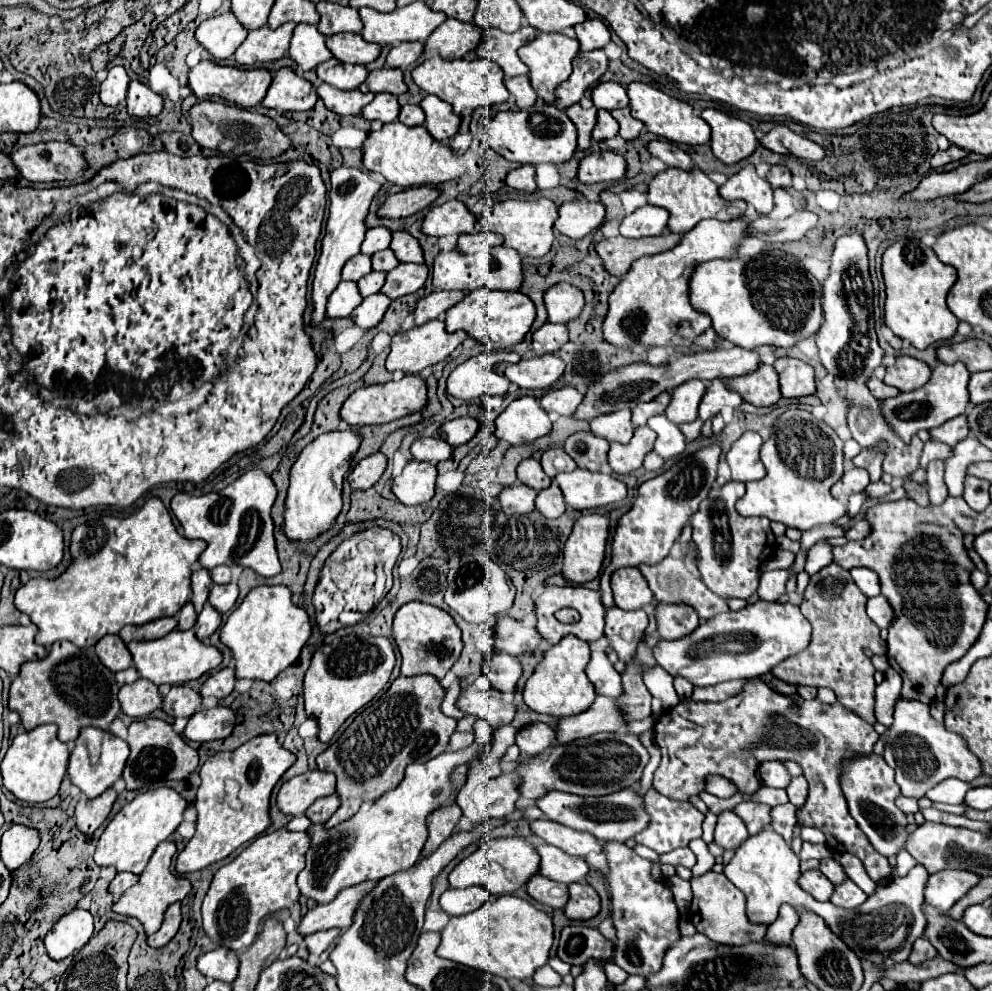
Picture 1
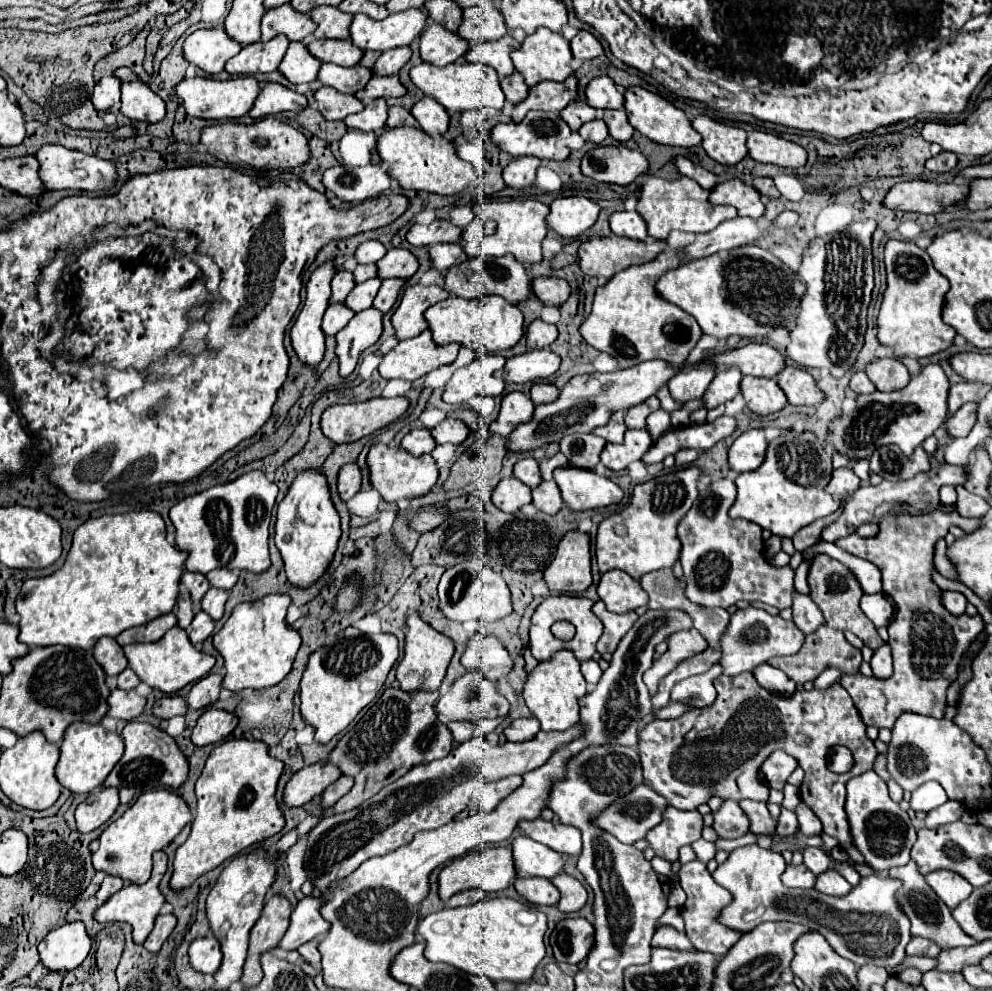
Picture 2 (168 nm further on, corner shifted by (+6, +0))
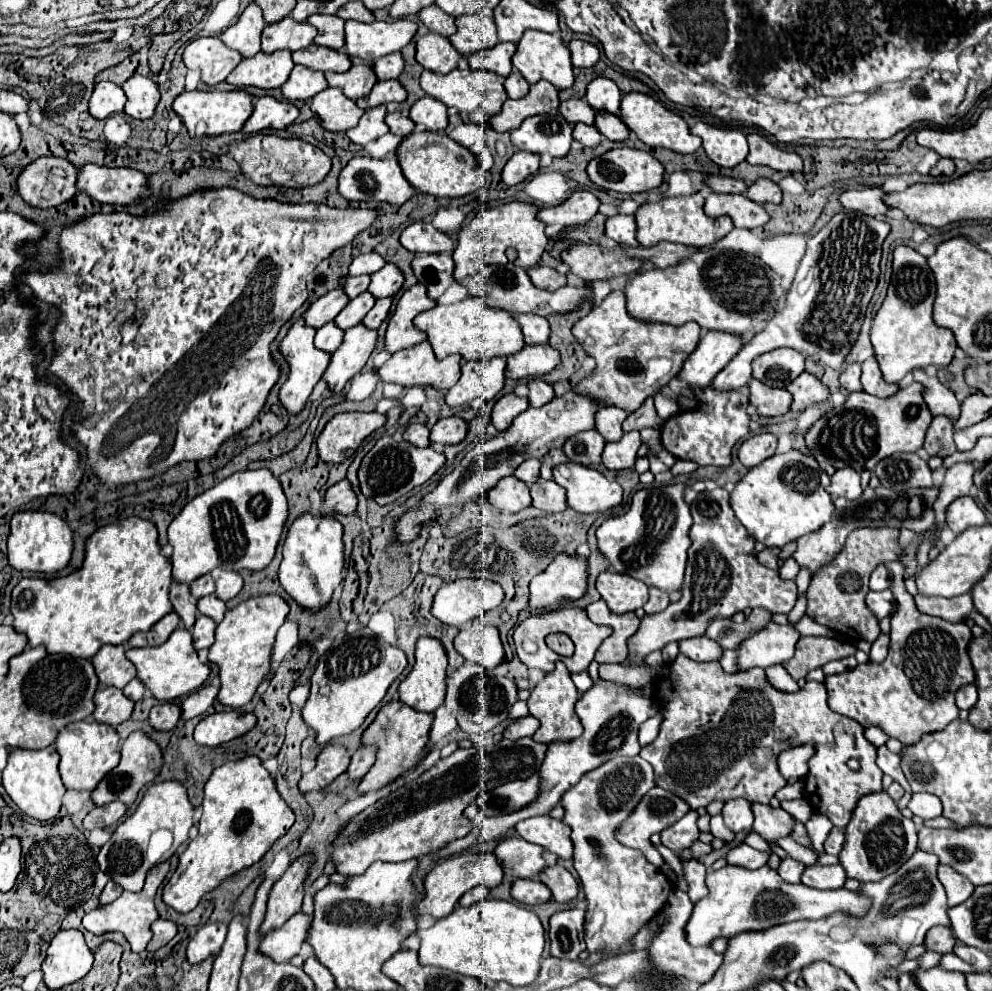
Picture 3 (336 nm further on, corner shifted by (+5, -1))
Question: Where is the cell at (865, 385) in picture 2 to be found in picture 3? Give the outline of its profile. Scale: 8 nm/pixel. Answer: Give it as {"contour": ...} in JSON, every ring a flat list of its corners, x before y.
{"contour":[[851,363,851,365,847,365,843,371,841,371,841,377,839,377,839,381,841,381,841,385,851,393,851,391,861,391,861,381,859,381,859,377,861,377,861,365,859,363]]}

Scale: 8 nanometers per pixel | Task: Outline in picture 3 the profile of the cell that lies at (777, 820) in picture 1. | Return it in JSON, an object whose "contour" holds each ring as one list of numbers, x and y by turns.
{"contour":[[797,823,797,825,795,825,795,831,791,833,791,837,793,837,797,843,801,843,803,847,809,847,809,849,813,849,813,845,811,845,811,839,809,839,809,835,807,835,807,831,805,831,805,825,803,825,803,823]]}

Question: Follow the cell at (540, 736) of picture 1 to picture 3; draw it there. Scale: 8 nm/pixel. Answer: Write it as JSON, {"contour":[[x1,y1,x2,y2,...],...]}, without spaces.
{"contour":[[527,715,527,717,523,717,523,719,513,721,513,723,503,731,503,737,505,737,505,739,511,739,511,741,517,741,517,739,523,739,523,737,531,737,537,729,539,729,539,721,537,721,533,715]]}

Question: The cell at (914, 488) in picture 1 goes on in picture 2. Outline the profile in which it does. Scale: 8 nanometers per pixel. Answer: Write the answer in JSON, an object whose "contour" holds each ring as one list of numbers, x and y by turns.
{"contour":[[942,464,936,468,930,468,930,472,920,472,918,476,910,478,910,480,898,480,898,482,890,482,890,480,882,480,878,486,872,484,862,484,852,496,846,498,844,502,844,512,842,516,826,526,822,530,822,538,826,542,834,542,838,538,844,538,848,534,852,534,860,524,864,522,880,522,880,518,892,514,894,510,898,510,902,504,908,504,910,512,918,514,918,512,928,512,934,510,938,506,938,490,944,484,964,484,966,482,966,468,968,466,952,466,952,464]]}

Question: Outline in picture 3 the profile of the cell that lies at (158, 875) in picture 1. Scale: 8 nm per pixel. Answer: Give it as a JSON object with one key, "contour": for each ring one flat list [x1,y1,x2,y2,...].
{"contour":[[159,863,159,865,151,867,151,871,147,873,147,879,145,879,145,885,143,885,143,889,141,889,139,893,123,891,121,897,115,899,113,903,109,903,109,905,105,905,105,907,97,907,95,911,87,913,87,915,83,917,83,927,85,927,87,931,95,933,95,935,103,935,103,933,109,933,109,931,119,931,119,933,123,933,125,939,129,941,133,953,145,951,147,941,151,939,149,927,151,927,151,923,159,917,159,915,157,915,157,909,155,909,155,905,153,905,153,897,155,897,157,889,159,889,159,885,163,883,163,879,165,879,167,873,169,873,169,863]]}

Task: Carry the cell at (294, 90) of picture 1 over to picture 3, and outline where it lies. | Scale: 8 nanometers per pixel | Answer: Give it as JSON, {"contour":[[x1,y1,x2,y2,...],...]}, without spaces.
{"contour":[[259,97,253,115,243,125,245,135,255,135,265,129,285,129,299,115,299,109,289,101,277,101,273,97]]}

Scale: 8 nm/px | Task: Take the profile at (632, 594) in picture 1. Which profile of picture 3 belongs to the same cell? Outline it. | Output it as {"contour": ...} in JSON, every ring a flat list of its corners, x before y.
{"contour":[[605,571,597,577,597,591,607,607,617,613,629,613,643,607,649,599,649,589,643,581,631,575,619,575,615,571]]}

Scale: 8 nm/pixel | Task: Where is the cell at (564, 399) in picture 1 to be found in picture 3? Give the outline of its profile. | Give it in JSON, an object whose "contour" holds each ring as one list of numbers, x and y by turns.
{"contour":[[531,379,527,383,529,387,529,403,531,407,543,407,545,403,549,403,555,395,553,395,553,387,549,383,545,383,543,379]]}

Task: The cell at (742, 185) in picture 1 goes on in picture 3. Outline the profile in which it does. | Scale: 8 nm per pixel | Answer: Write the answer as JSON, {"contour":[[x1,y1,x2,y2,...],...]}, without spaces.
{"contour":[[711,193,705,199,705,213,711,219,717,219,721,215,731,217,735,227,743,229,757,229,763,227,769,221,769,215,759,203,753,203,745,195,717,195]]}

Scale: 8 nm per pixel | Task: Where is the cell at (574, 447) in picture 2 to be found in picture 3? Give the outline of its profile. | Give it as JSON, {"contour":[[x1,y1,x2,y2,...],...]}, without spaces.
{"contour":[[591,429,577,433,575,437,569,437,567,443,563,445,563,453,579,465,597,465,601,461,603,447,605,447,603,437,595,429]]}

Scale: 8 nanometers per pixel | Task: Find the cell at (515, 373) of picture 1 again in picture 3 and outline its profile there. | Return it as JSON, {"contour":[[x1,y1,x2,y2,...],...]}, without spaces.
{"contour":[[525,345,519,353,513,353,507,357,507,369,505,375,509,379,529,379,539,377,549,371,553,371,559,363,559,351,551,345]]}

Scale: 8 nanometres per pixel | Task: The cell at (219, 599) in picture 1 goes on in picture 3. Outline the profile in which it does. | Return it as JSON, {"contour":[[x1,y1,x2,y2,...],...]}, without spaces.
{"contour":[[207,595,207,597,199,599,197,601,197,609,199,609,199,613,211,617,215,623,221,623,223,621,223,615,227,611,225,603,219,601,219,597,215,597,215,595]]}

